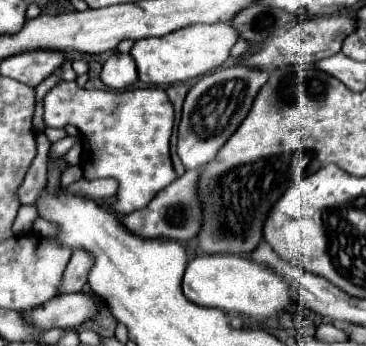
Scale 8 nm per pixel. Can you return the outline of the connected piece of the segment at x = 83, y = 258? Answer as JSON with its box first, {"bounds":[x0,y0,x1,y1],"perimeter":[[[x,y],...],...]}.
{"bounds":[62,249,94,293],"perimeter":[[[76,249],[64,271],[62,293],[82,291],[82,287],[88,283],[88,271],[92,269],[92,265],[94,265],[94,255],[90,255],[84,249]]]}

